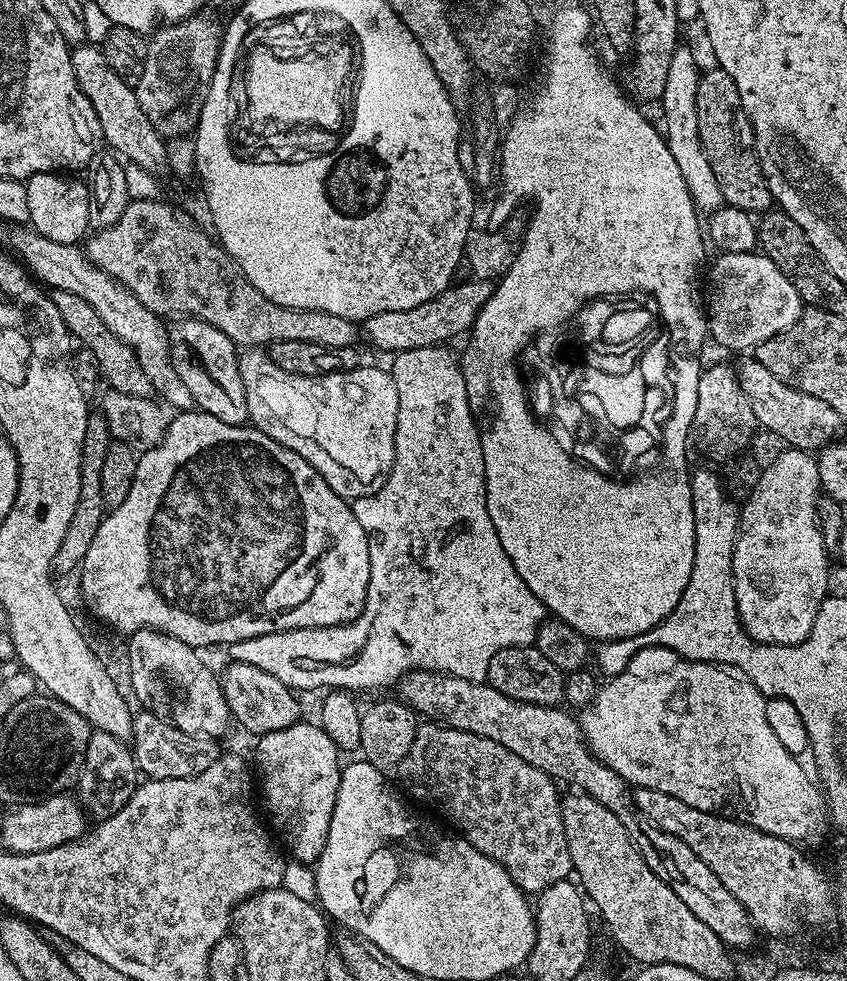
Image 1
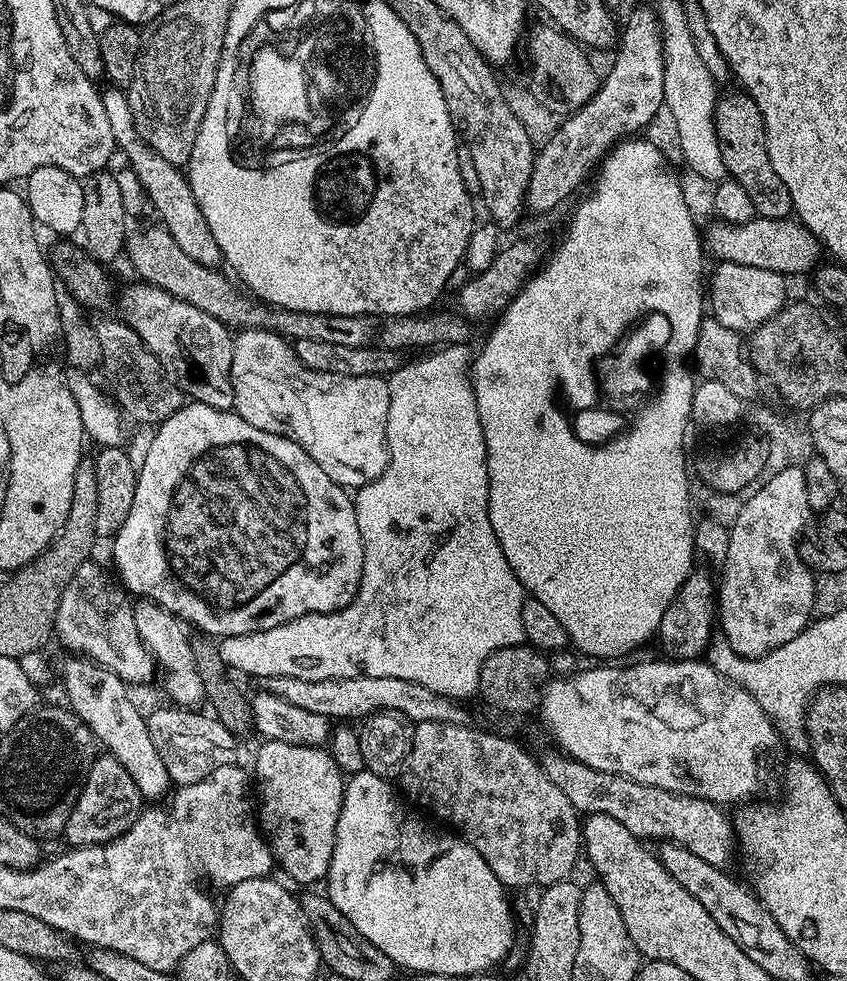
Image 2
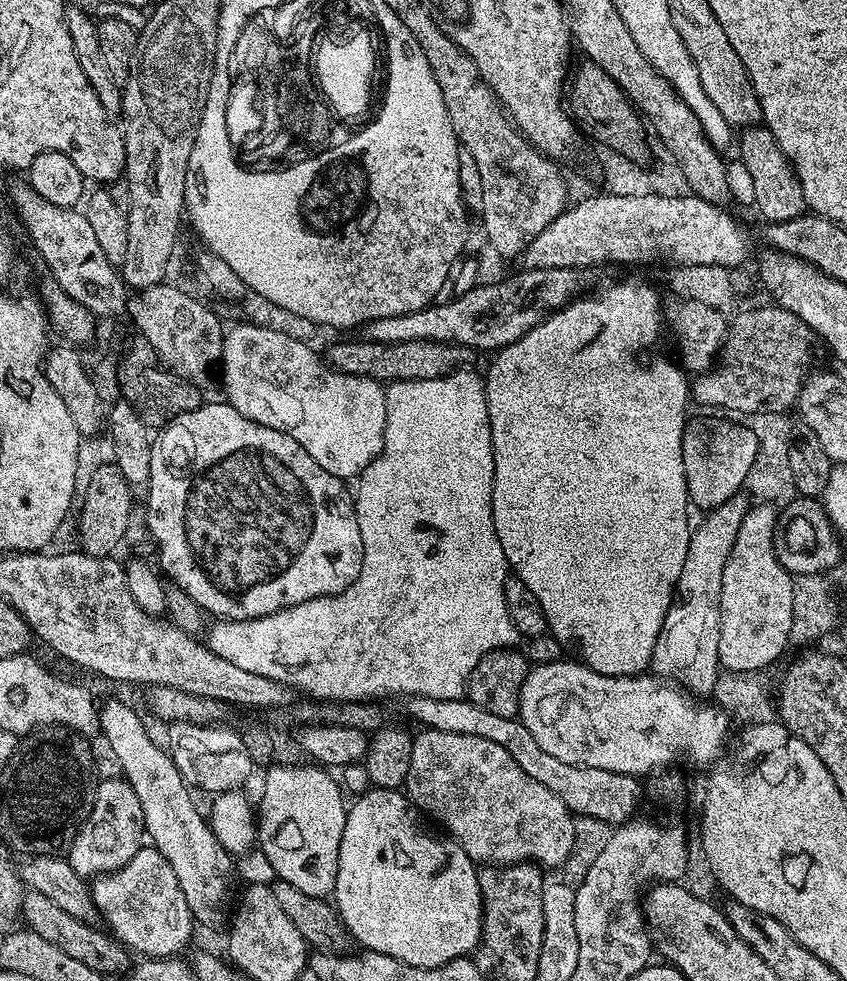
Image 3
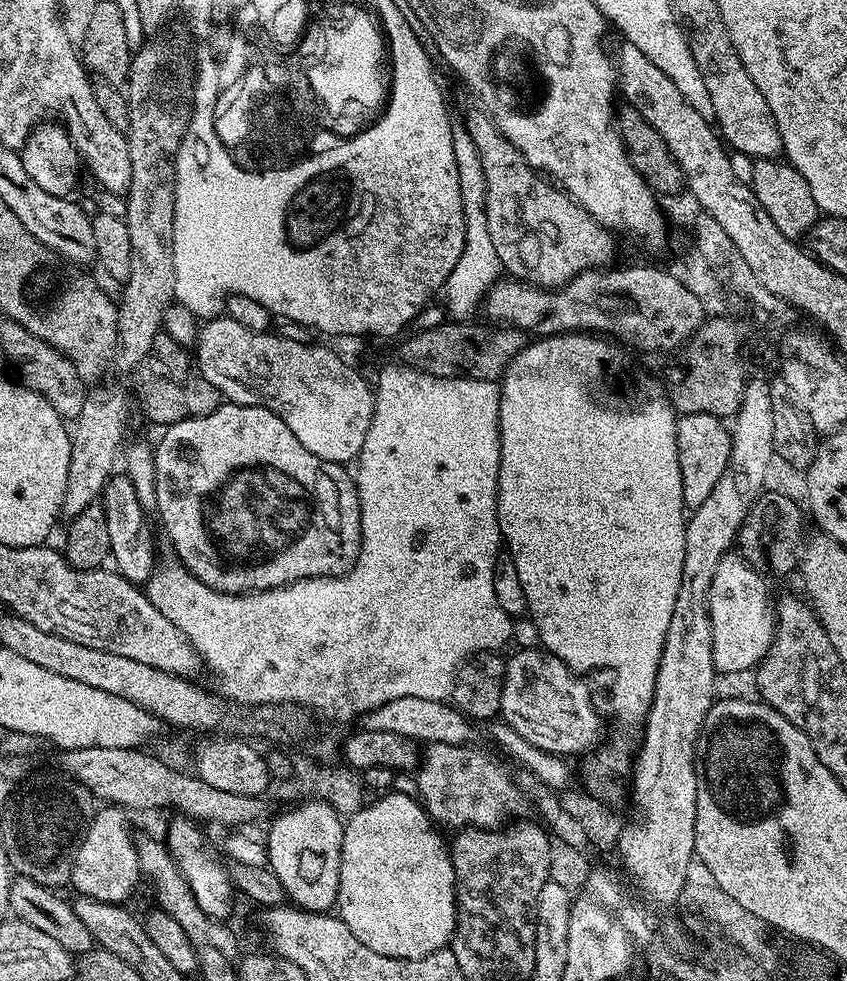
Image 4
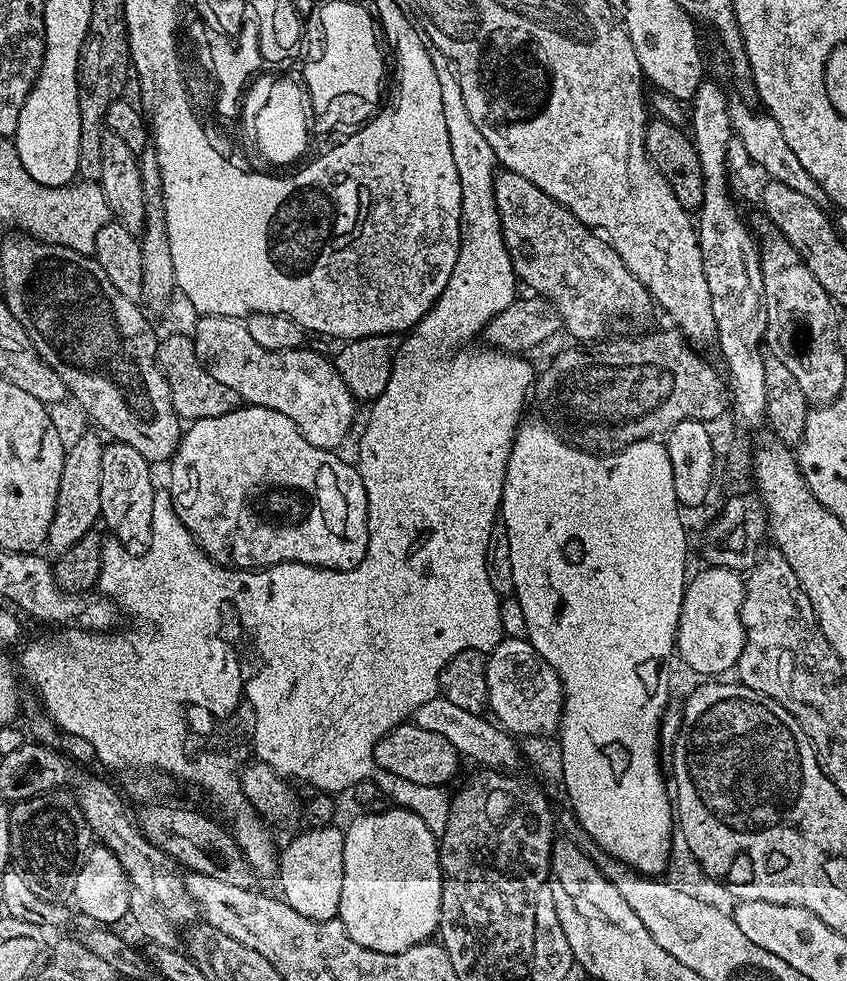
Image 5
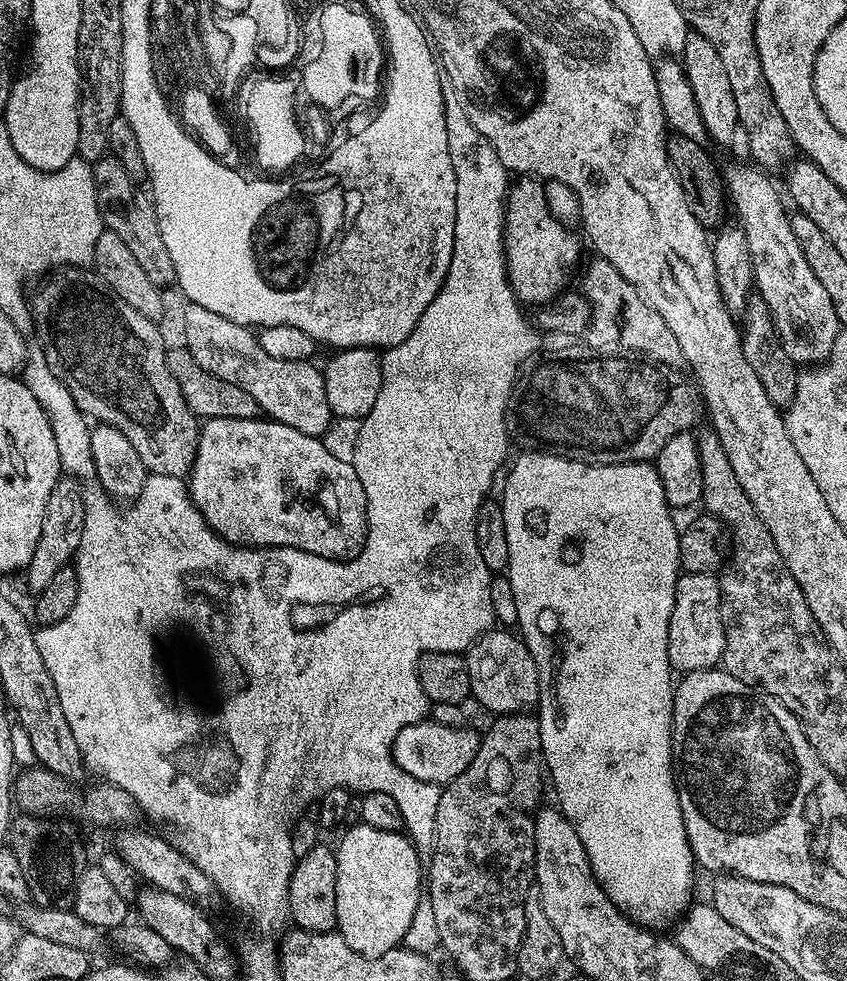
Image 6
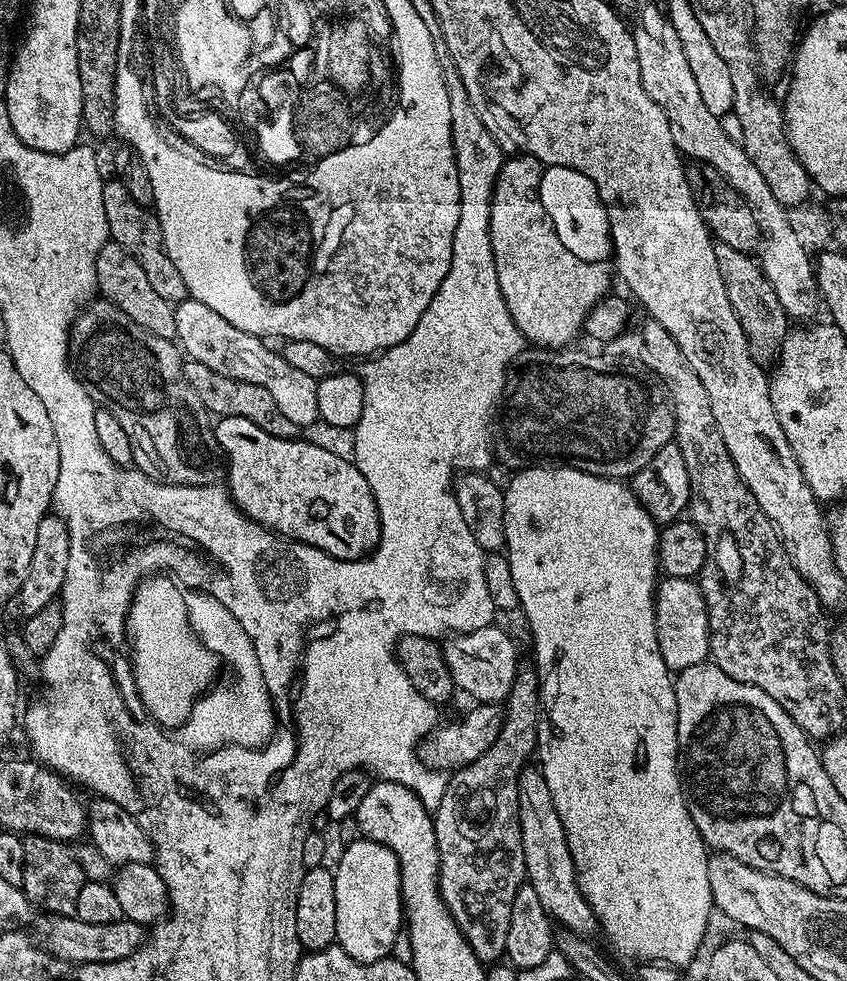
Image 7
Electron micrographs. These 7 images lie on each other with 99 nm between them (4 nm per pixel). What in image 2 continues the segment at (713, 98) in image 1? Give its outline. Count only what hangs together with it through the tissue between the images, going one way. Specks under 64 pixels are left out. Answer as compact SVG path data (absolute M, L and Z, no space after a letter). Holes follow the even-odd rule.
M735 90L719 97L716 101L716 133L722 150L722 162L726 162L728 176L735 178L737 182L750 194L750 202L754 202L754 210L760 218L788 218L793 215L790 190L782 186L782 178L774 174L774 166L770 164L770 154L766 150L766 134L762 114L758 106L748 97L747 92Z

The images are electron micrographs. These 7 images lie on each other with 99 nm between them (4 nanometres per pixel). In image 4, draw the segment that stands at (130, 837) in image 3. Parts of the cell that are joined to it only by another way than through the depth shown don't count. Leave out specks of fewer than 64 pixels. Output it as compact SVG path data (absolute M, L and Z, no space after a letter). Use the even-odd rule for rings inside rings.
M104 806L91 817L88 822L88 833L84 835L84 841L78 846L78 854L74 858L72 867L71 887L76 887L76 892L81 896L88 896L98 902L123 905L132 896L136 883L142 880L138 858L134 847L133 837L128 837L129 813L122 807Z

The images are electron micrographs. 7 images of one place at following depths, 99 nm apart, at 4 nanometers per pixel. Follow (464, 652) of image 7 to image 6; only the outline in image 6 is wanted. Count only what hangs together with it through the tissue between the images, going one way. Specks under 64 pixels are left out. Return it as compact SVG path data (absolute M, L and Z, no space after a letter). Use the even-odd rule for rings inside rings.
M489 630L472 645L471 648L467 649L466 659L468 662L468 673L470 674L470 686L472 687L472 696L474 700L477 700L486 711L492 712L491 714L507 714L510 712L522 712L525 710L532 710L539 705L540 699L540 679L538 678L538 666L534 666L534 658L530 654L530 650L525 646L524 641L520 639L519 635L510 633L508 630L500 630L504 632L496 632L497 630Z

